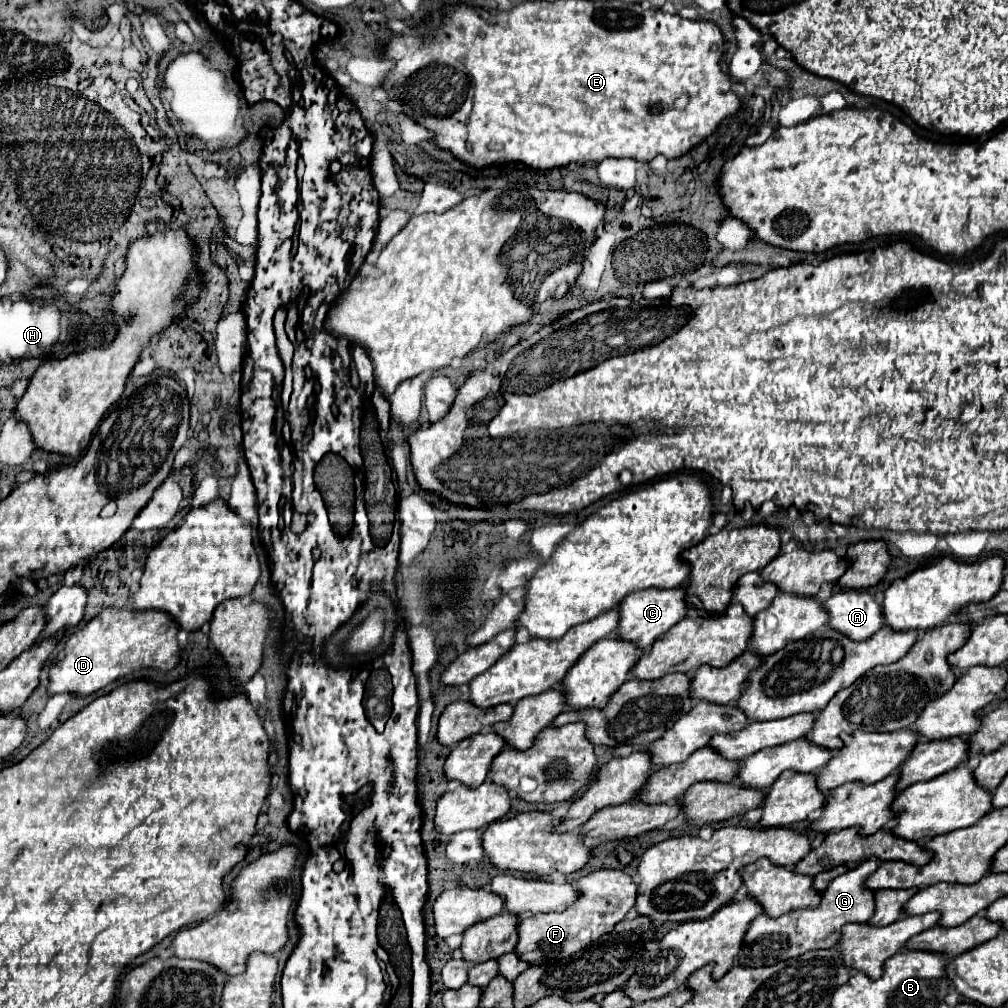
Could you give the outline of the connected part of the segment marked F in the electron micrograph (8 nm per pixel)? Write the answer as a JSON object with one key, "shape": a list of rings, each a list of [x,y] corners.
{"shape":[[[596,870],[574,882],[578,900],[564,912],[548,912],[544,916],[530,916],[518,922],[516,956],[530,966],[540,966],[550,960],[564,960],[584,946],[592,944],[604,934],[610,934],[616,922],[622,922],[626,912],[634,906],[636,882],[622,870]]]}

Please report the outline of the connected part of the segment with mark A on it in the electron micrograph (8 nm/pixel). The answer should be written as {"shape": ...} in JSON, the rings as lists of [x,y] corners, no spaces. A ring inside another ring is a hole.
{"shape":[[[866,590],[836,592],[822,606],[830,616],[828,628],[856,642],[870,638],[884,626],[880,604]]]}

